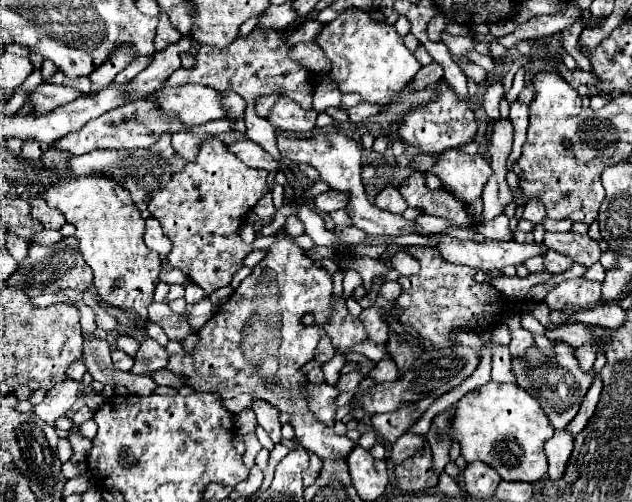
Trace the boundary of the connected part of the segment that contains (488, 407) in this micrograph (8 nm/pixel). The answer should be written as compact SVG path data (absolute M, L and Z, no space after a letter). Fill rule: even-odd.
M489 382L477 394L469 392L455 404L451 440L461 444L461 454L467 462L481 460L495 468L507 482L539 482L547 474L543 444L553 432L547 414L527 390L515 384Z

